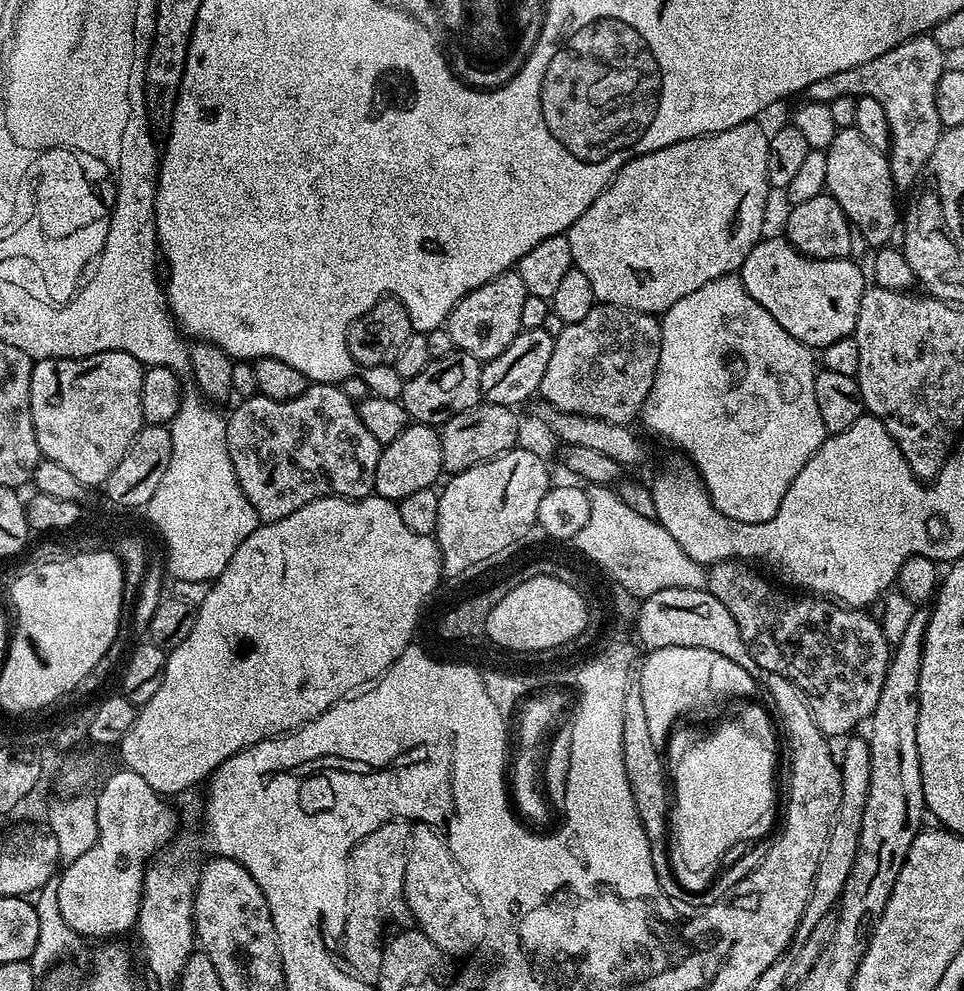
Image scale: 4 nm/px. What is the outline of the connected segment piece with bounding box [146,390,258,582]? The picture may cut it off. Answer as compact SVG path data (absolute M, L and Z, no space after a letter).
M196 390L185 391L180 398L180 409L172 419L170 431L172 433L172 453L170 466L166 474L162 474L162 482L158 482L158 490L154 490L154 498L146 506L148 520L156 527L158 535L164 539L168 547L168 562L166 572L172 580L186 582L209 582L216 580L222 570L230 562L234 550L254 534L258 527L258 517L254 506L242 494L238 486L238 478L234 474L234 466L230 462L230 454L226 446L227 419L215 412L215 407L206 403L204 396Z

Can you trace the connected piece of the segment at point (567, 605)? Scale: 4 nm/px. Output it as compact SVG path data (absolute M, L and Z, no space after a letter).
M538 576L515 587L494 606L492 624L488 624L488 628L492 628L495 640L511 648L545 648L548 644L560 644L560 640L568 640L572 632L580 632L580 624L584 624L584 618L588 615L587 606L588 601L574 586L552 576Z

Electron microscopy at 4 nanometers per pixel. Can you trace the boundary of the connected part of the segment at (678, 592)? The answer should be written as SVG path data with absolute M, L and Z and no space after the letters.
M680 588L654 594L652 600L646 602L644 616L638 618L638 630L644 632L644 640L648 640L648 644L714 650L714 654L722 654L722 658L738 662L746 674L761 675L746 642L742 642L742 630L738 630L734 614L730 614L730 610L726 610L726 606L722 606L722 602L718 602L718 598L704 588Z

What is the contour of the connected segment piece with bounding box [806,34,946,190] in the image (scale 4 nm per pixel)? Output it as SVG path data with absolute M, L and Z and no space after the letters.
M931 35L915 36L890 50L878 54L862 66L850 66L850 70L838 70L830 78L818 78L806 89L807 99L814 102L830 103L834 98L843 96L869 96L882 106L886 122L890 122L892 142L887 153L888 165L892 171L892 181L897 189L904 190L916 180L916 175L928 167L930 154L938 146L942 125L938 118L936 90L938 78L946 71L946 53L934 42Z

